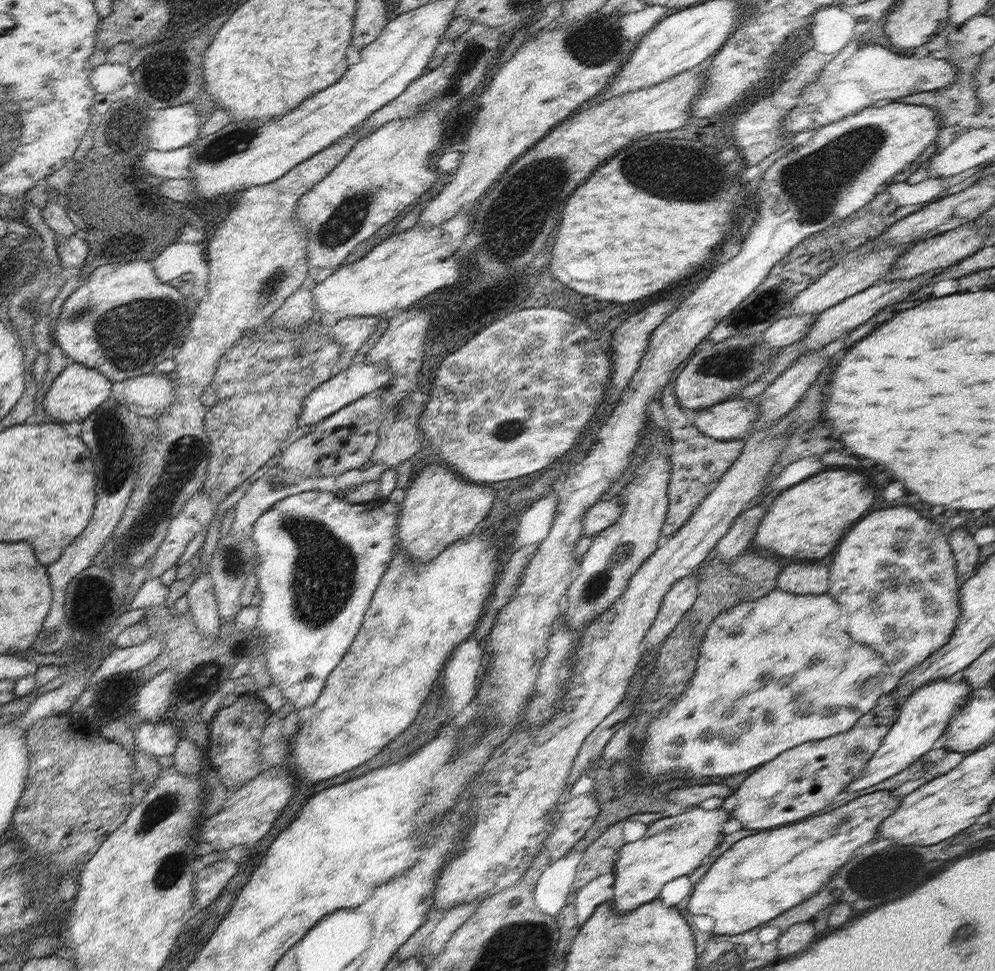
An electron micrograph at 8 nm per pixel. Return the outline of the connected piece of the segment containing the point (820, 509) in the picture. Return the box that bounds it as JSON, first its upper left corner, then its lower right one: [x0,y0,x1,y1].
[752,470,876,560]

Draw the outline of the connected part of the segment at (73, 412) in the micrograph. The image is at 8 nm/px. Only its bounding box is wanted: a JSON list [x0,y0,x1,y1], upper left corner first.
[42,363,113,424]

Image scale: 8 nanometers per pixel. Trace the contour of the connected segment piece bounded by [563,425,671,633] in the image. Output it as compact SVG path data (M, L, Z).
M656 425L650 440L648 460L644 460L642 468L636 470L633 479L622 490L625 495L621 500L620 518L593 537L580 562L582 573L570 583L566 592L568 610L563 615L564 621L575 631L582 633L599 614L612 610L613 604L623 594L632 576L657 549L669 507L671 436L664 428Z

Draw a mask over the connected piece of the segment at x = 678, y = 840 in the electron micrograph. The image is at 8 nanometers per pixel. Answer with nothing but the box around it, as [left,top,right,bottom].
[614,805,730,912]

